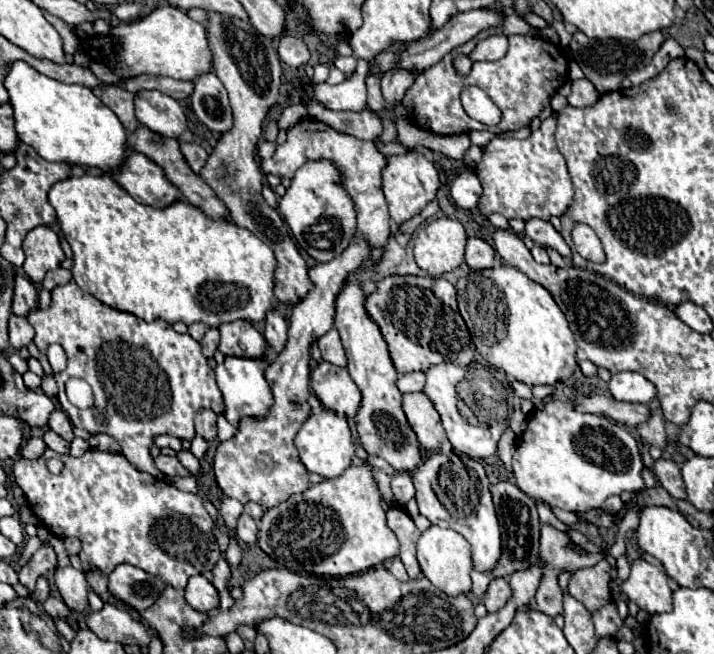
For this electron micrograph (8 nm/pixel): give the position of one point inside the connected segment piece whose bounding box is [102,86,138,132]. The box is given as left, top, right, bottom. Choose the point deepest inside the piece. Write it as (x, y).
(120, 102)

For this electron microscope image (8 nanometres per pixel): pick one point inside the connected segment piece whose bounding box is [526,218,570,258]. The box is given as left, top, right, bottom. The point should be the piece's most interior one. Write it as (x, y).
(541, 232)

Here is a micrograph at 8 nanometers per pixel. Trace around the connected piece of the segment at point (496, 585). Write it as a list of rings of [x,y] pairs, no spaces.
[[[494,578],[494,580],[490,580],[488,590],[484,594],[484,606],[488,608],[488,612],[496,612],[508,602],[510,594],[512,592],[510,592],[508,580],[506,578]]]

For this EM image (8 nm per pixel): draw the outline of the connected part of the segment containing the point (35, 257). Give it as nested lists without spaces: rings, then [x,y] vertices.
[[[50,226],[32,228],[22,242],[22,250],[26,254],[22,268],[32,282],[42,282],[46,272],[58,268],[64,260],[58,234]]]

